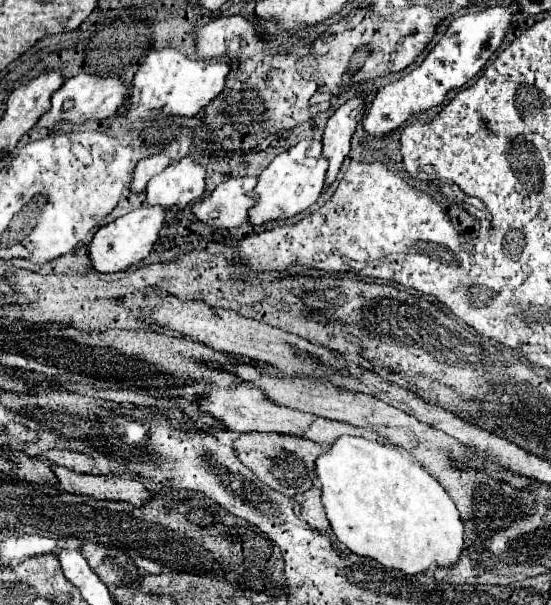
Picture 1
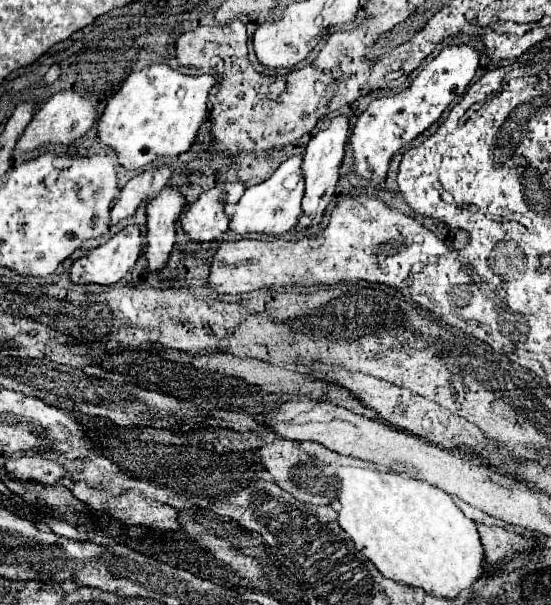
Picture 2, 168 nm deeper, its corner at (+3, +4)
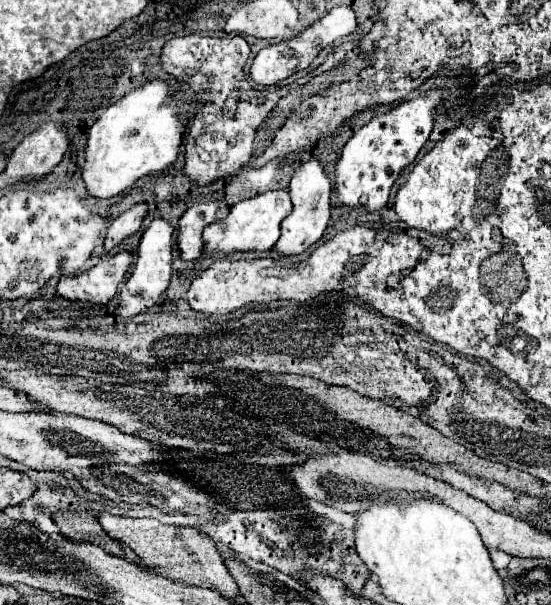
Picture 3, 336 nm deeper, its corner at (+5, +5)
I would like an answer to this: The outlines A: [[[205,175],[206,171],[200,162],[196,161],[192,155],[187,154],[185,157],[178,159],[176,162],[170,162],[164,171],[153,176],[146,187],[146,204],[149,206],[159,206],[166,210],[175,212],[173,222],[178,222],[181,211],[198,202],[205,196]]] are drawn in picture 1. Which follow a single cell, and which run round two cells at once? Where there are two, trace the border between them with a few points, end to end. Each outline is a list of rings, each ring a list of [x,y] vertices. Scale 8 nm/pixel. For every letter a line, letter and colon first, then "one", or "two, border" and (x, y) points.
A: one

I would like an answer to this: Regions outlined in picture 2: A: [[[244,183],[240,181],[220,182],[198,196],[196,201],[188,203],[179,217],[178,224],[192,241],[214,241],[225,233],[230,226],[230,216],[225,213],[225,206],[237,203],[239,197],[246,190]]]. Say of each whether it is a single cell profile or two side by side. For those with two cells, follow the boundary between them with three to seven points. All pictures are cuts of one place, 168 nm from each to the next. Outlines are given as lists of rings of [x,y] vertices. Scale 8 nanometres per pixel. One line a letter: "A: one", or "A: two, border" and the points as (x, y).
A: one

